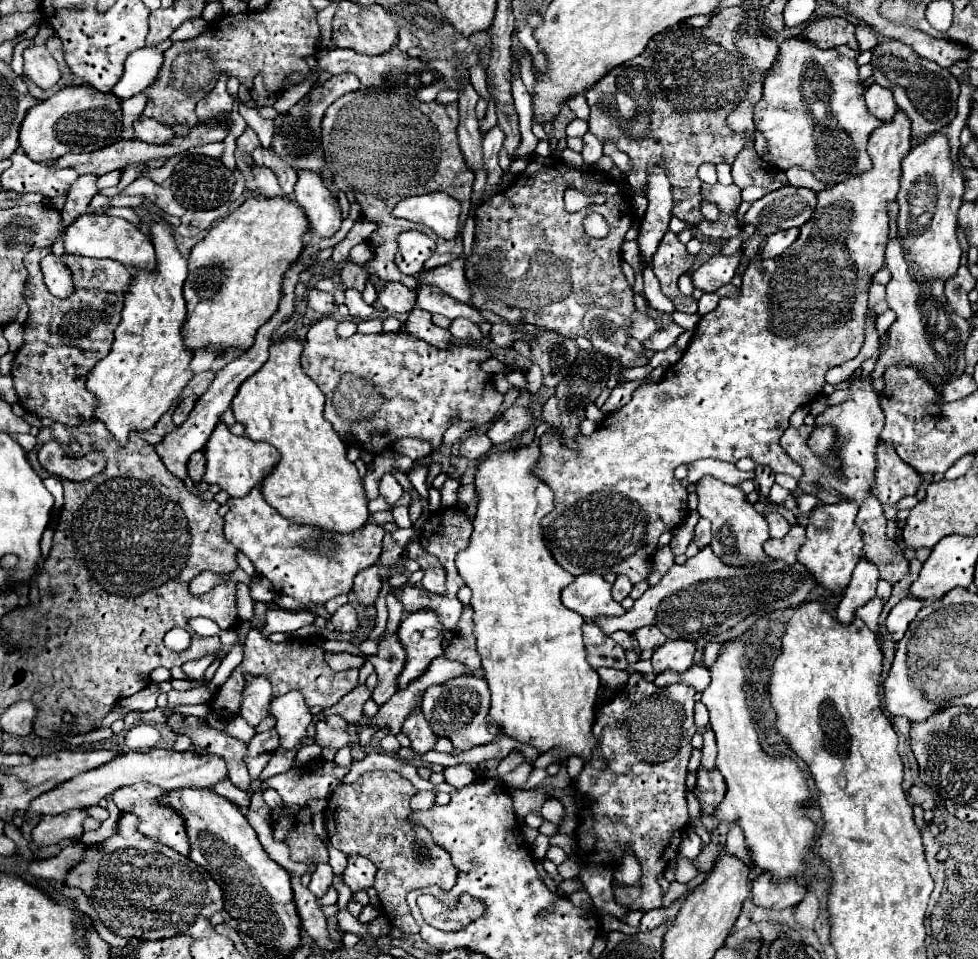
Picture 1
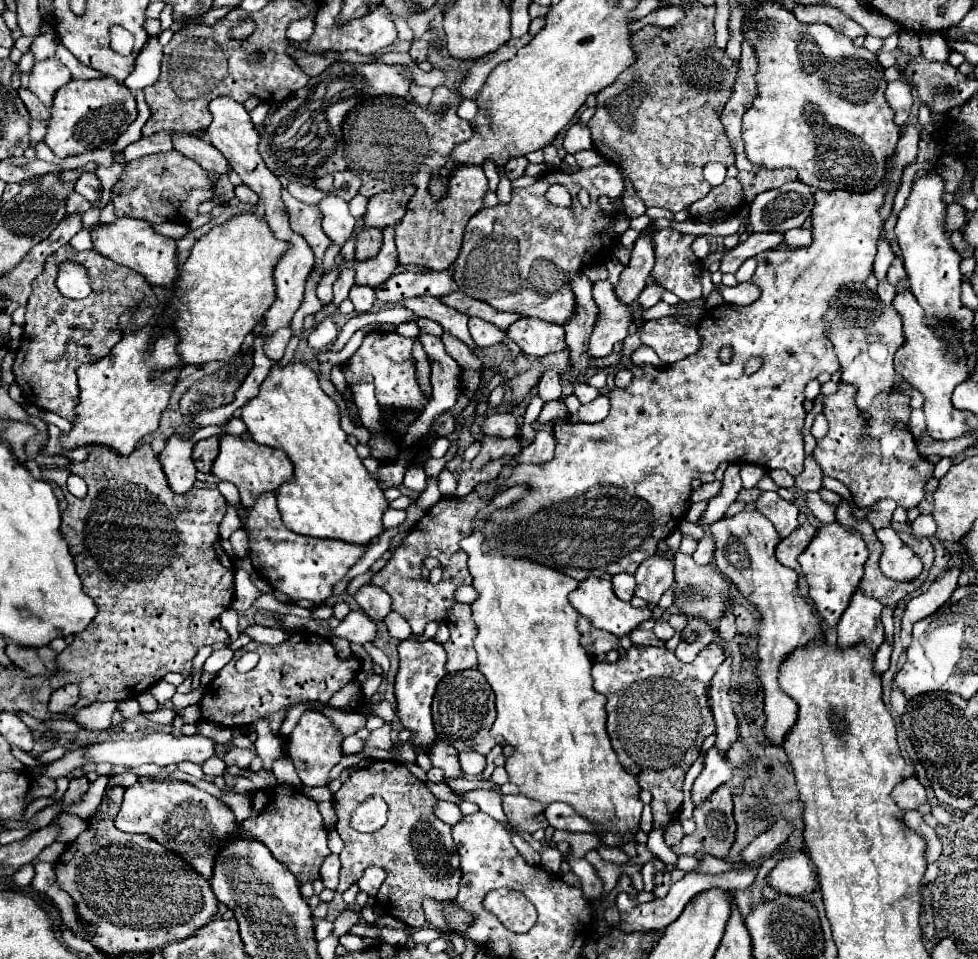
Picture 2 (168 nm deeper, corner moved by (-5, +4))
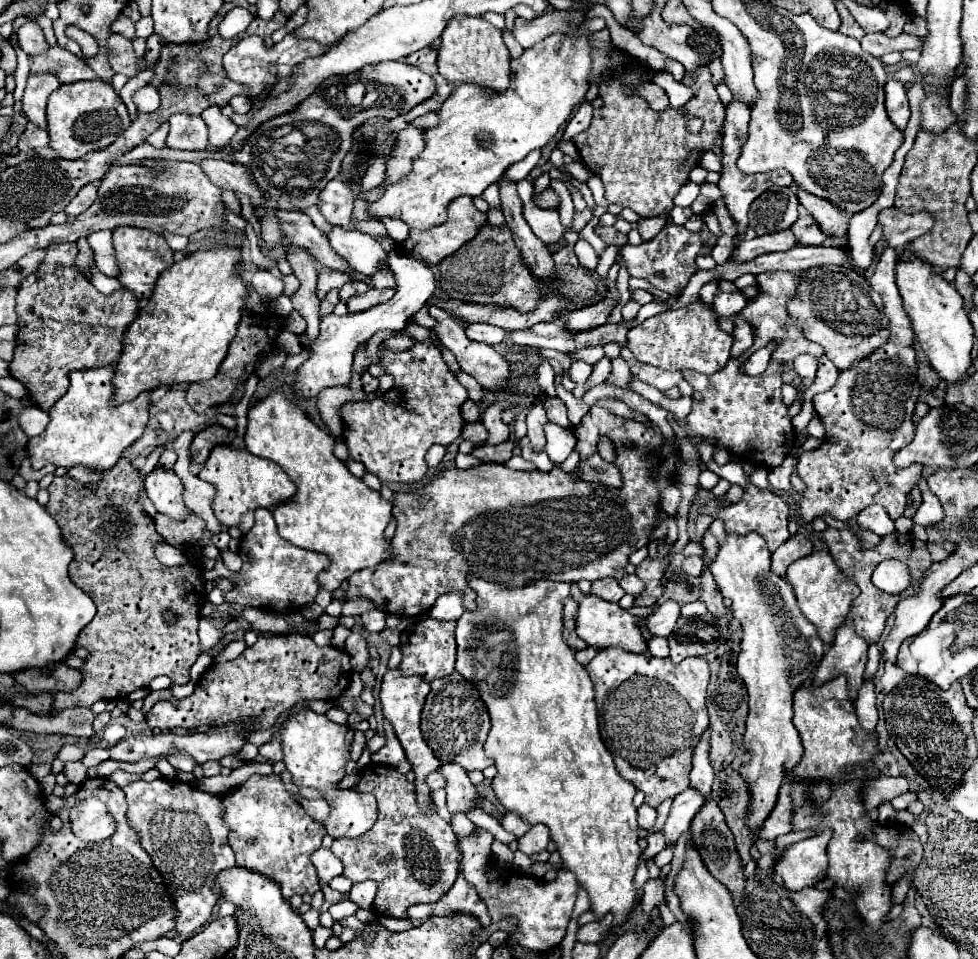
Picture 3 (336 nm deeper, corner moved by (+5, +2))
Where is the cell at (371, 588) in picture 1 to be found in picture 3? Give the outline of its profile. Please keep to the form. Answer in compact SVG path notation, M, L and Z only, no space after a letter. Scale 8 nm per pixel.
M370 609L370 611L360 615L360 621L362 621L364 629L366 631L376 631L376 633L380 633L386 627L384 619L386 619L386 613L380 611L380 609Z

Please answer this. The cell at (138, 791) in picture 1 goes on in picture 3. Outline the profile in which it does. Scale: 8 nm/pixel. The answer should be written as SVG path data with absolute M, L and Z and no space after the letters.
M156 779L152 783L136 781L136 783L122 787L122 791L126 793L126 803L128 803L126 821L138 833L142 847L152 857L154 867L160 871L160 875L164 877L164 881L168 885L170 895L174 897L178 917L176 917L176 929L172 933L174 935L178 935L178 933L192 935L194 931L198 931L202 925L208 923L212 909L220 899L220 895L212 891L212 883L214 883L216 875L222 869L228 869L236 863L234 851L228 845L230 827L226 825L226 821L222 817L222 799L198 789L196 785L188 785L182 781L166 781L166 779Z

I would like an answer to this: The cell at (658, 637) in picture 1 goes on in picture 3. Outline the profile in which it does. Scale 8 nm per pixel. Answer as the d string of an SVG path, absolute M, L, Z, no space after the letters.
M664 601L650 617L648 617L648 629L652 635L668 637L680 617L680 605L676 601Z

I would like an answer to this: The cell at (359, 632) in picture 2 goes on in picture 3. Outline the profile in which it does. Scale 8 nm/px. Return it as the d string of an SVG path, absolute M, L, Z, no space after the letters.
M352 631L346 639L344 651L350 655L350 663L354 669L364 669L368 663L368 645L360 631Z

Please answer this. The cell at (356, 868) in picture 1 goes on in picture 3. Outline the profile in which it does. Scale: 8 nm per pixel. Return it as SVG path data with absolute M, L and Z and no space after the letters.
M374 881L354 883L354 885L352 885L352 891L348 893L350 901L354 901L354 903L356 903L358 907L362 907L362 909L370 909L370 907L372 907L374 895L376 895L376 885L374 885Z

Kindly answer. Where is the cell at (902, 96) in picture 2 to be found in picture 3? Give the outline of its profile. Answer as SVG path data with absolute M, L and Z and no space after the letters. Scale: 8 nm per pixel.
M890 79L884 87L884 93L886 93L886 111L888 111L888 117L890 121L900 129L904 131L906 129L906 123L910 119L910 109L908 109L908 97L906 97L906 89L900 81L896 79Z

